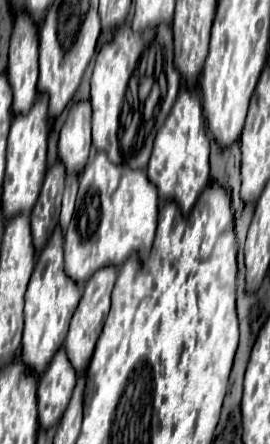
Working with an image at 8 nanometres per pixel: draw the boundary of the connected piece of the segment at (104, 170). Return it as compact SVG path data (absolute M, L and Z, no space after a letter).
M95 153L95 157L87 161L87 167L79 177L75 215L71 219L71 227L65 233L65 273L79 285L83 285L83 281L87 281L97 269L105 265L121 265L131 253L139 253L139 257L145 259L149 255L157 229L157 209L157 189L147 179L145 171L131 169L129 165L115 165L107 159L105 153Z

